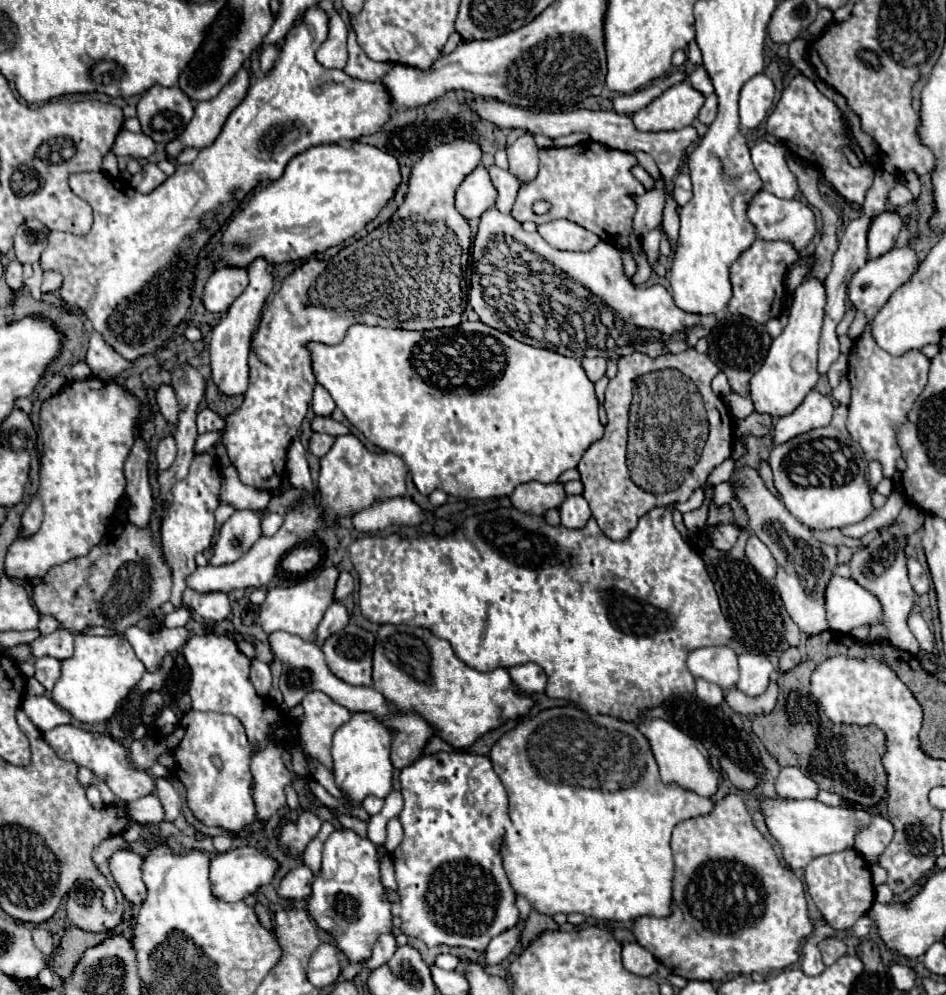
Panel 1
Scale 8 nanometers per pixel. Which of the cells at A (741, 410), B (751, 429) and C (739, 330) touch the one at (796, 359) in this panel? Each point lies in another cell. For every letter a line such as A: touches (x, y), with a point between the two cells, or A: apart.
A: touches (752, 402)
B: touches (764, 413)
C: touches (760, 367)

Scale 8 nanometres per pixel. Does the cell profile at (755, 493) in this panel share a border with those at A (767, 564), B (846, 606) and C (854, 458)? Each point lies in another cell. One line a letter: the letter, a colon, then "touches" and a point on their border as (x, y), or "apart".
A: touches (770, 551)
B: touches (825, 603)
C: touches (794, 516)

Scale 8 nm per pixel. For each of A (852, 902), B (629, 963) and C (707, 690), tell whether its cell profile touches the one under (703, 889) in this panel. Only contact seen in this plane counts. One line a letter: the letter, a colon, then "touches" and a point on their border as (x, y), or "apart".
A: touches (805, 889)
B: touches (648, 951)
C: apart

